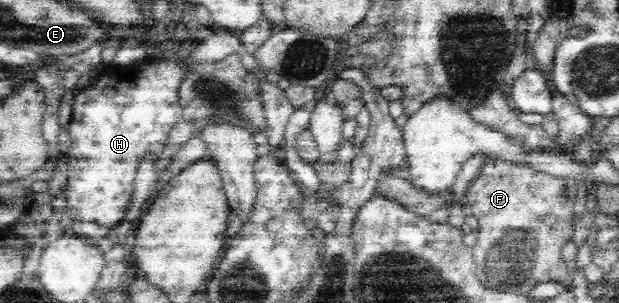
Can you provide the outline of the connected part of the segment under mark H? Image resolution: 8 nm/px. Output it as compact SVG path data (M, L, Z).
M151 57L125 66L111 63L93 85L76 94L68 124L71 147L64 154L67 158L68 181L63 195L67 205L58 212L59 216L64 213L72 219L92 221L111 230L125 219L134 195L139 160L147 152L161 153L171 129L183 120L178 99L183 74L182 62L180 59L174 61L174 58L156 61Z

